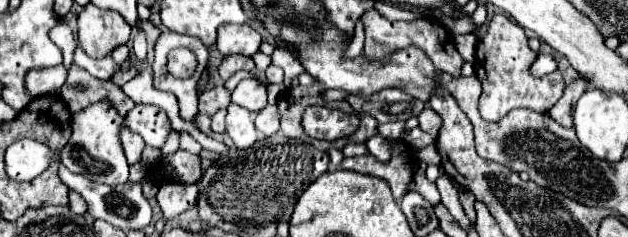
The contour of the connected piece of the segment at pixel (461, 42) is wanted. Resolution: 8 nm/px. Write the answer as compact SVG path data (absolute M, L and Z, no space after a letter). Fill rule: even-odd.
M473 34L457 36L457 38L455 38L455 46L457 46L457 52L459 52L467 62L473 62L473 58L475 58L475 46L477 46L477 38L475 38Z

